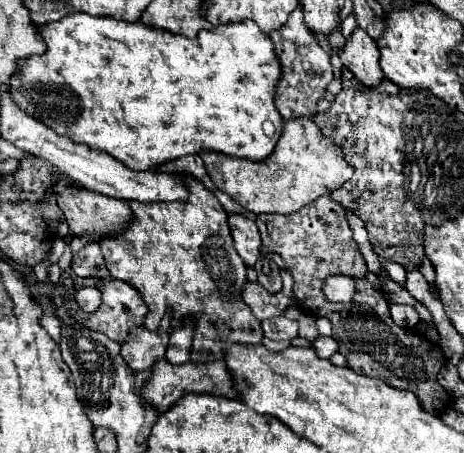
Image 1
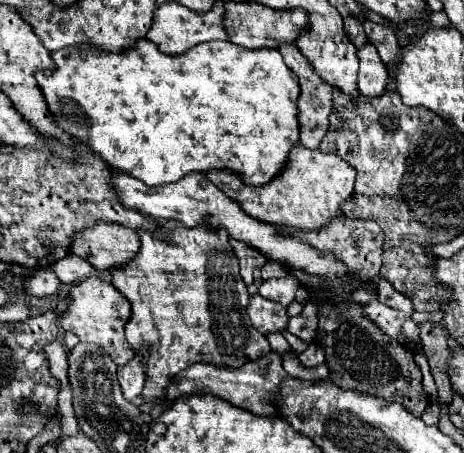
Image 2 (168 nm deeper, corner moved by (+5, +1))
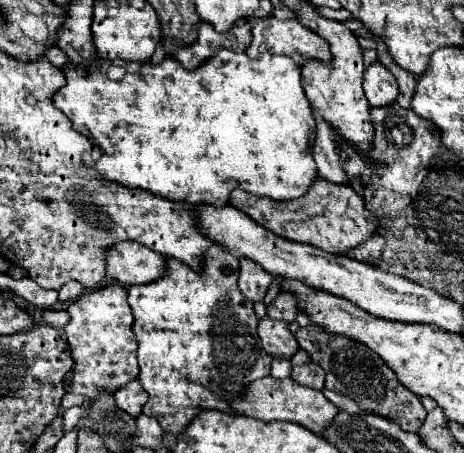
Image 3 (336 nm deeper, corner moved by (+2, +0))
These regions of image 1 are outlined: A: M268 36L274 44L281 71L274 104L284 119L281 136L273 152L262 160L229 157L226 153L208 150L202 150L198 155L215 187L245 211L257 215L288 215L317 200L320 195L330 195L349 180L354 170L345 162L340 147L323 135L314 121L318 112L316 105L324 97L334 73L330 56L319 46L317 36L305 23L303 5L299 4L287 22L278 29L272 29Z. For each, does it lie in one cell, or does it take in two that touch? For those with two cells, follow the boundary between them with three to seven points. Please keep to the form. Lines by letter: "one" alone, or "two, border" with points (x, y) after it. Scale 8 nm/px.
A: two, border (313, 118), (311, 116), (295, 116), (284, 119)

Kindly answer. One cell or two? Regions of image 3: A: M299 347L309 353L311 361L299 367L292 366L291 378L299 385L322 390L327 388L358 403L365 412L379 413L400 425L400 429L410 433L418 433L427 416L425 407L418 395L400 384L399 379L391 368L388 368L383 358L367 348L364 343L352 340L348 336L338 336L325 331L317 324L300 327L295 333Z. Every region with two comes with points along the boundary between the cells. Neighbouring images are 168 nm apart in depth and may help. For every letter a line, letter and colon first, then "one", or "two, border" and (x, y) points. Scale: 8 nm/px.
A: two, border (312, 360), (321, 367), (325, 374), (324, 387)

